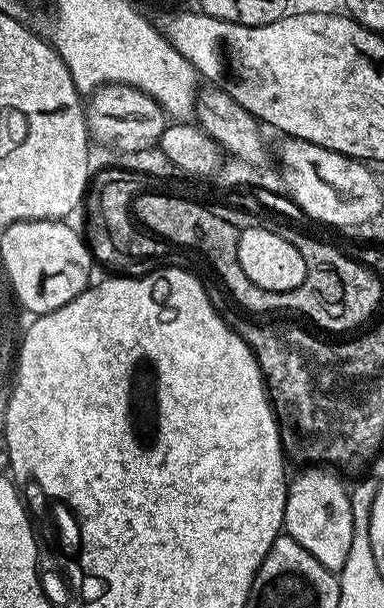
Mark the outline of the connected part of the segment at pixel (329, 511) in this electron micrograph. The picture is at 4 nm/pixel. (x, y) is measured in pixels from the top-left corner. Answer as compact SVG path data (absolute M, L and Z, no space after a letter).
M305 467L300 470L301 474L297 478L290 480L287 485L285 495L285 523L284 532L295 543L302 545L323 567L339 571L343 563L347 563L347 555L351 552L351 535L353 534L353 524L351 523L351 499L349 489L340 481L338 474L329 467Z

